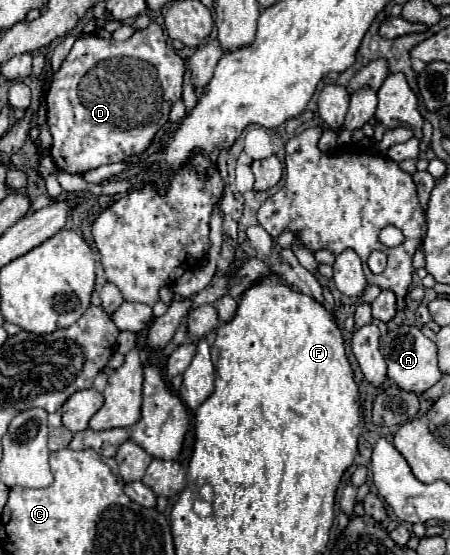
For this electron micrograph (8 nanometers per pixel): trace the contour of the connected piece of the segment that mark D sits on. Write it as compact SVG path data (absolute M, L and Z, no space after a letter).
M151 23L143 31L135 31L127 41L101 37L77 39L47 93L47 125L53 135L51 159L55 167L65 173L83 175L101 165L141 155L151 145L155 133L169 121L173 103L181 99L183 75L185 61L167 47L167 37L157 23Z

